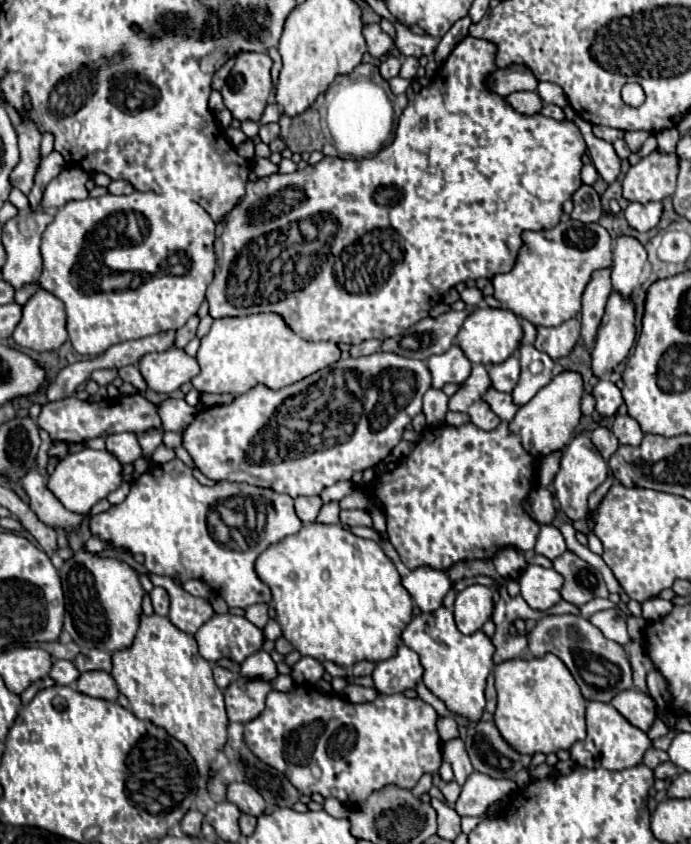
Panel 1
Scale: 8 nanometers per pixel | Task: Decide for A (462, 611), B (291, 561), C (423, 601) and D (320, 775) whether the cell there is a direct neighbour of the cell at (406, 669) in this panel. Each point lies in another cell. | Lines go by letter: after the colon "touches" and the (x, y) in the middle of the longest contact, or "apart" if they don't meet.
A: apart
B: touches (390, 657)
C: apart
D: touches (391, 693)

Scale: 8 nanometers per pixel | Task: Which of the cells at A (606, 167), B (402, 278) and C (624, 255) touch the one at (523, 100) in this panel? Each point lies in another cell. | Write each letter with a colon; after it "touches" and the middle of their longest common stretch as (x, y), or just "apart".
A: apart
B: touches (519, 111)
C: apart

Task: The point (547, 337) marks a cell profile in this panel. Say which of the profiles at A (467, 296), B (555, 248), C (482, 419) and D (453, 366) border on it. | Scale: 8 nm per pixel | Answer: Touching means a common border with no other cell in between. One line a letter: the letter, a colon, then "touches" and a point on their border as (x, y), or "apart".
A: apart
B: touches (555, 325)
C: apart
D: apart

